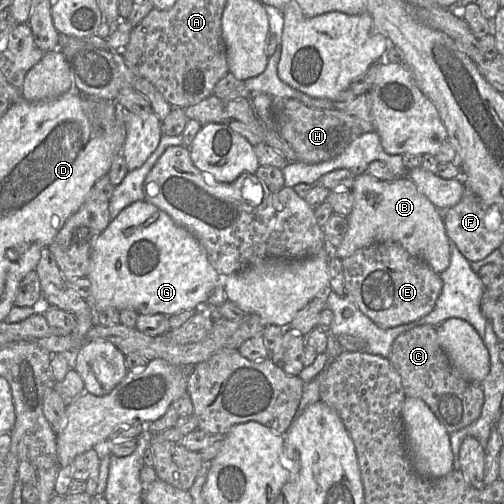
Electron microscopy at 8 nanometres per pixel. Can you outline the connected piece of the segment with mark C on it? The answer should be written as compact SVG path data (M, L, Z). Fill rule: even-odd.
M420 325L400 334L391 346L388 359L401 377L405 395L422 399L449 434L471 425L480 417L483 390L480 384L462 378L453 369L439 344L436 326Z

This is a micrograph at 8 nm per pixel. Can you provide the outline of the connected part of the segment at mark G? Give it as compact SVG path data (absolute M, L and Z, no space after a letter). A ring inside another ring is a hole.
M137 201L124 208L110 222L92 245L90 271L87 275L91 282L91 293L85 298L89 311L76 315L76 327L71 334L86 336L87 332L98 325L98 312L115 308L118 311L133 310L138 314L165 314L172 316L196 309L207 300L220 282L220 275L211 265L207 254L198 239L187 229L178 225L164 211L147 201Z

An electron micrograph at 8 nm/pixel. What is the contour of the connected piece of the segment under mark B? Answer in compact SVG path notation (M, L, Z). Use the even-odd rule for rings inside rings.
M364 173L356 176L351 191L354 204L348 216L348 231L341 244L332 249L332 254L343 259L373 243L392 242L426 262L438 274L448 268L451 252L444 220L439 209L419 192L410 178L382 181Z

